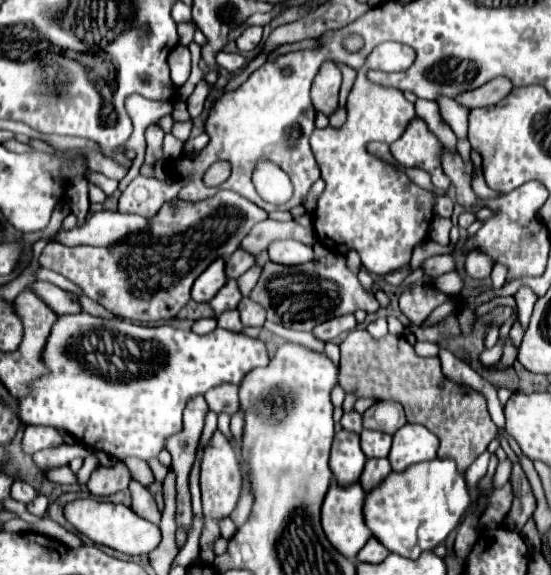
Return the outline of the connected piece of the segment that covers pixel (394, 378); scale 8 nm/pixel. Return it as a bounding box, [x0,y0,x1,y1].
[340,328,498,472]

